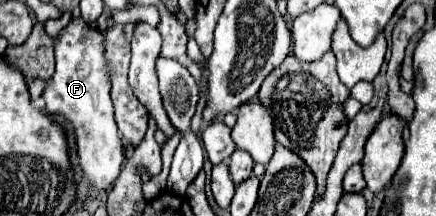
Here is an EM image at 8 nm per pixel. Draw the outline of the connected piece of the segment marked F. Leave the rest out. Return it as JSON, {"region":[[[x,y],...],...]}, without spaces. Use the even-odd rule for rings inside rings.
{"region":[[[82,18],[70,20],[66,28],[54,38],[56,72],[44,90],[46,110],[52,116],[64,116],[76,126],[80,166],[94,188],[108,188],[120,174],[124,150],[114,122],[114,108],[110,100],[110,80],[104,58],[104,34],[90,28]]]}

